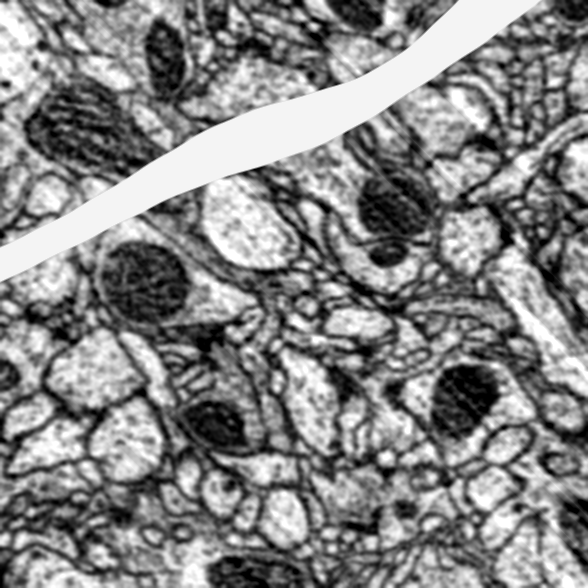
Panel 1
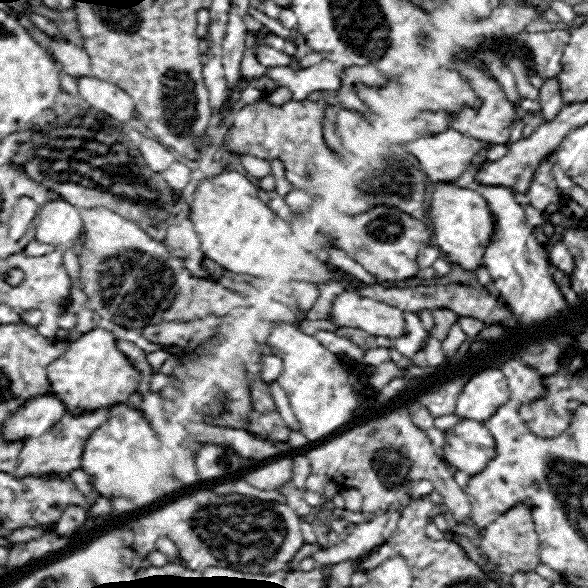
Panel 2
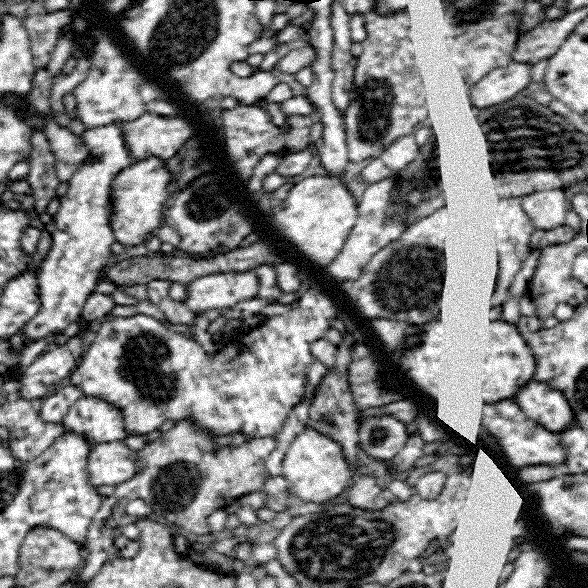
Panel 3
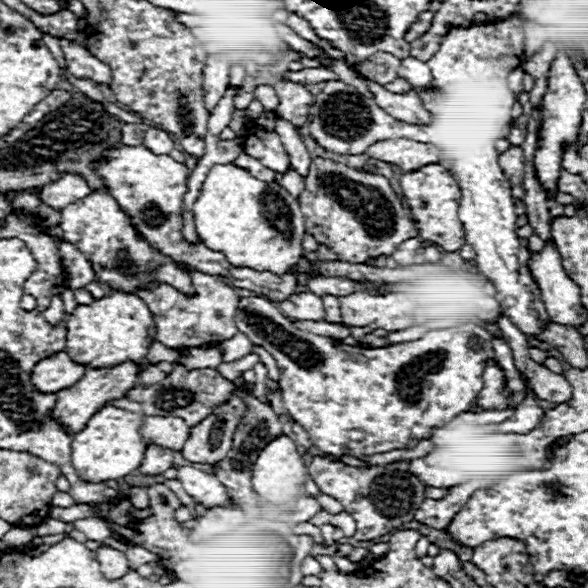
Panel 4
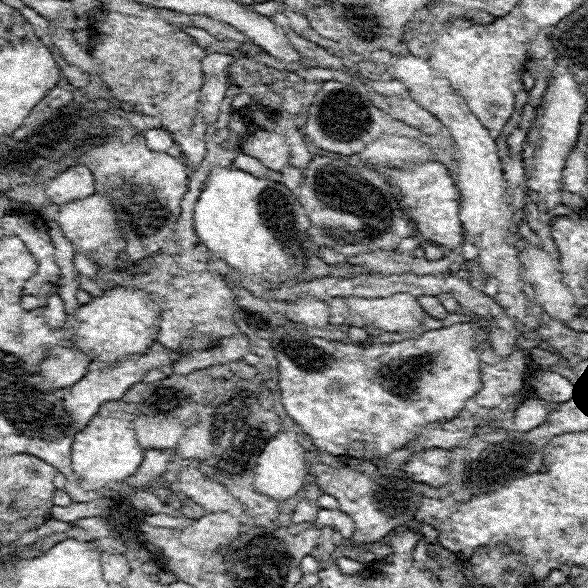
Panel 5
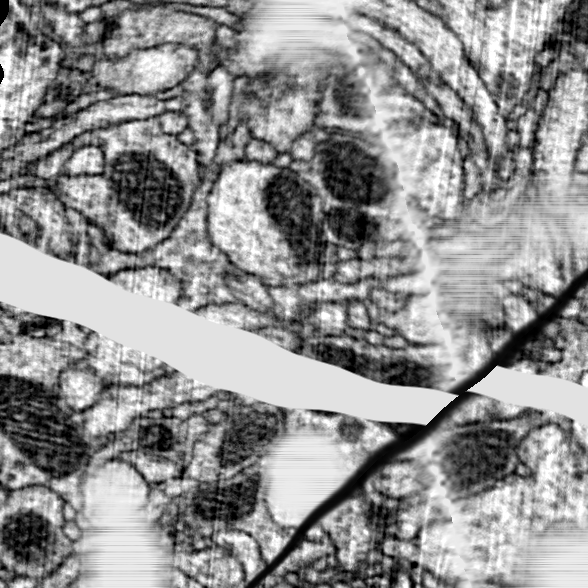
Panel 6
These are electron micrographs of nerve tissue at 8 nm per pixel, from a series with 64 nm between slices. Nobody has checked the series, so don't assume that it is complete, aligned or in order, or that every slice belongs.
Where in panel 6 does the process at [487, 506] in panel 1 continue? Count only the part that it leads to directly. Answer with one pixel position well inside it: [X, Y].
[396, 480]

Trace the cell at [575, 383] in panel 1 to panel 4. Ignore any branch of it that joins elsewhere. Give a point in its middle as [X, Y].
[487, 209]

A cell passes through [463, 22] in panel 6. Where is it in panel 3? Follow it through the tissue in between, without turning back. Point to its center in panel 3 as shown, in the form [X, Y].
[111, 92]

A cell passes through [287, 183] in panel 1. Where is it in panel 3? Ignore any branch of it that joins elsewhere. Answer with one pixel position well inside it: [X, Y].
[295, 164]

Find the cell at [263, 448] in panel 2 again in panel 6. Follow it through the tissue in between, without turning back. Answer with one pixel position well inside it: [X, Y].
[155, 469]

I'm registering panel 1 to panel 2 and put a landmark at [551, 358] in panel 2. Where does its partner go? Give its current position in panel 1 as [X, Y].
[574, 416]

